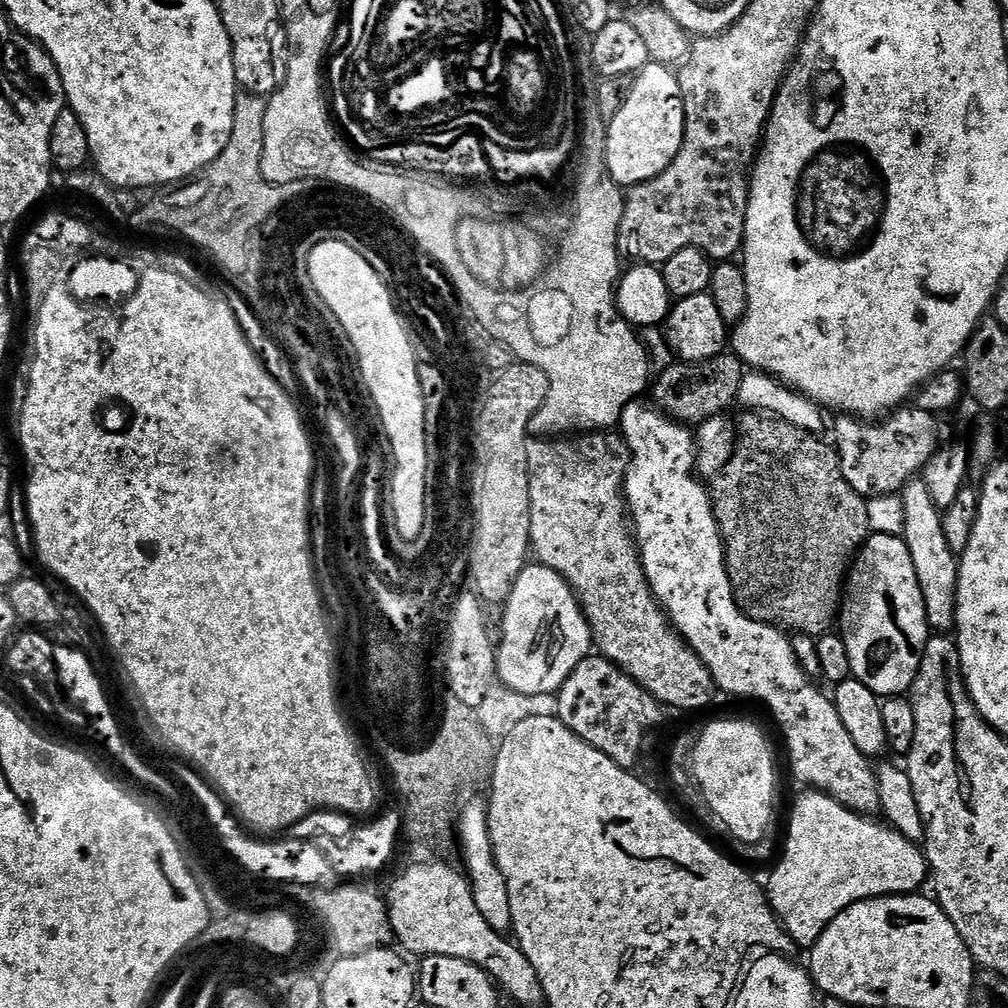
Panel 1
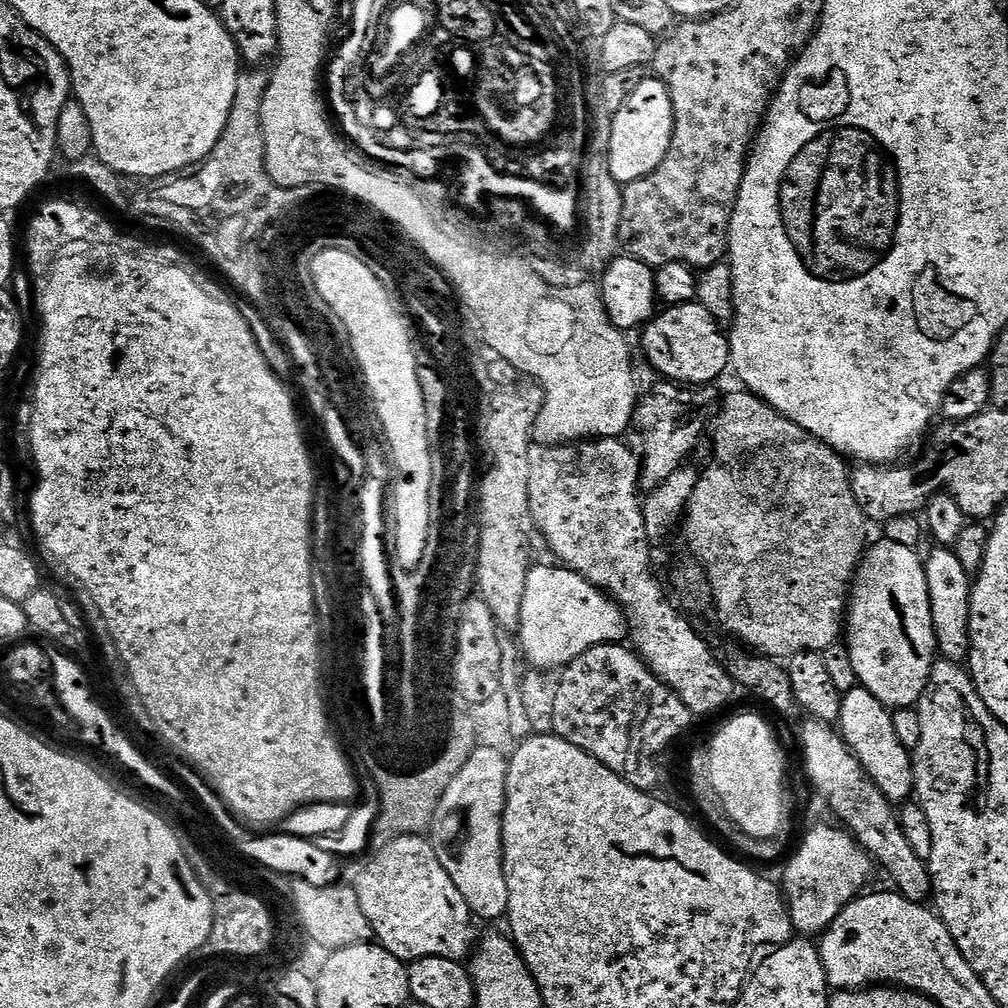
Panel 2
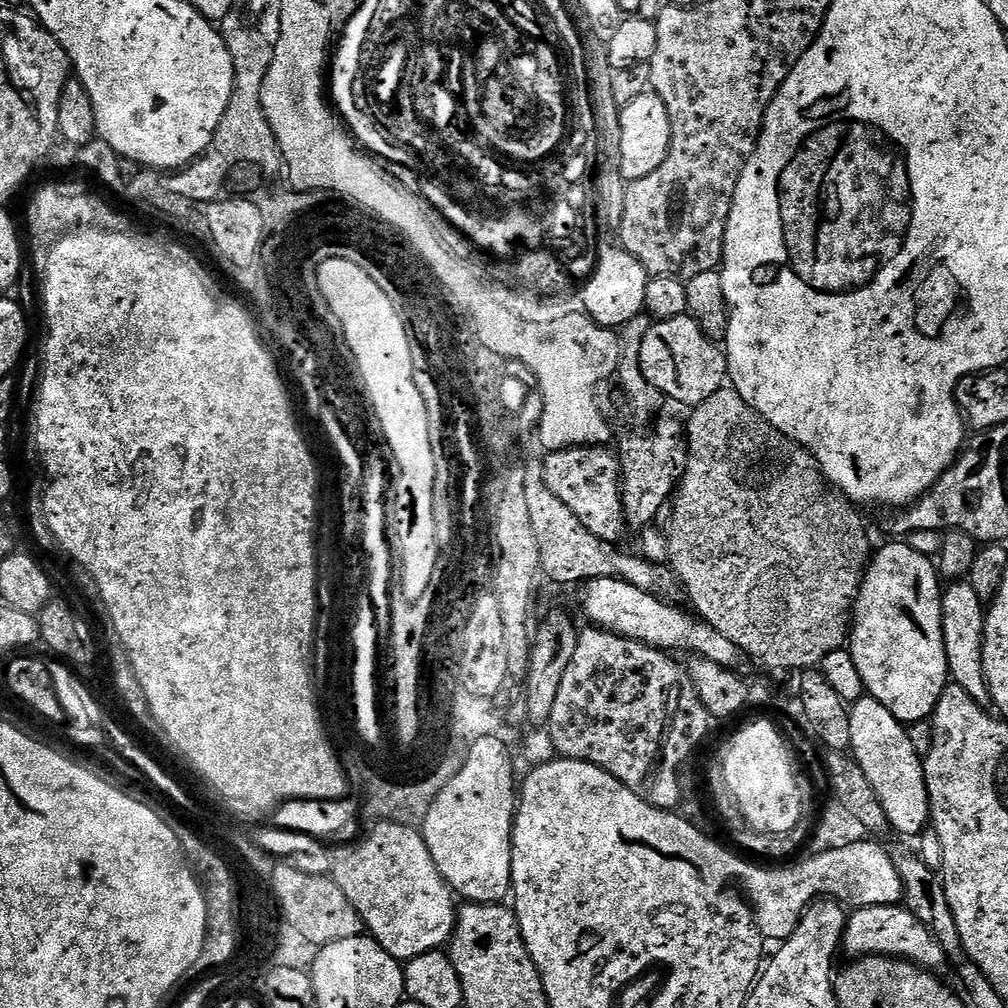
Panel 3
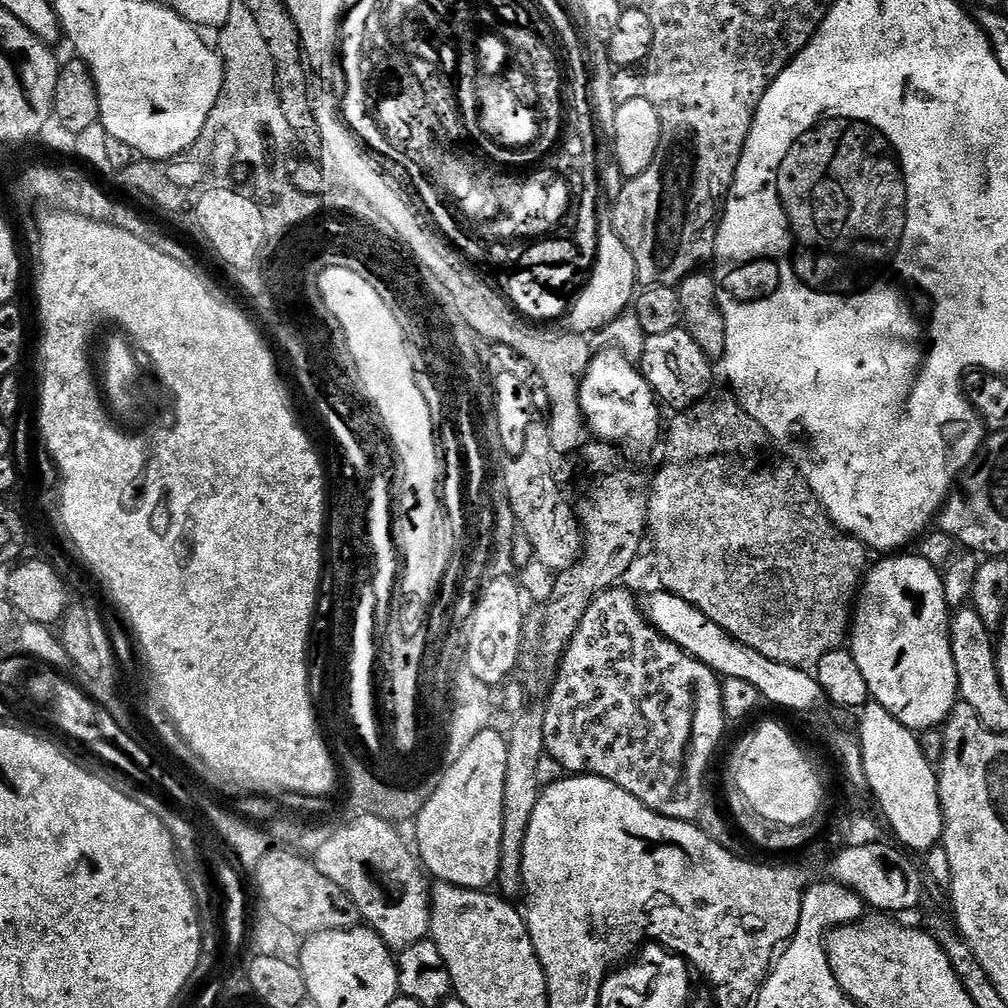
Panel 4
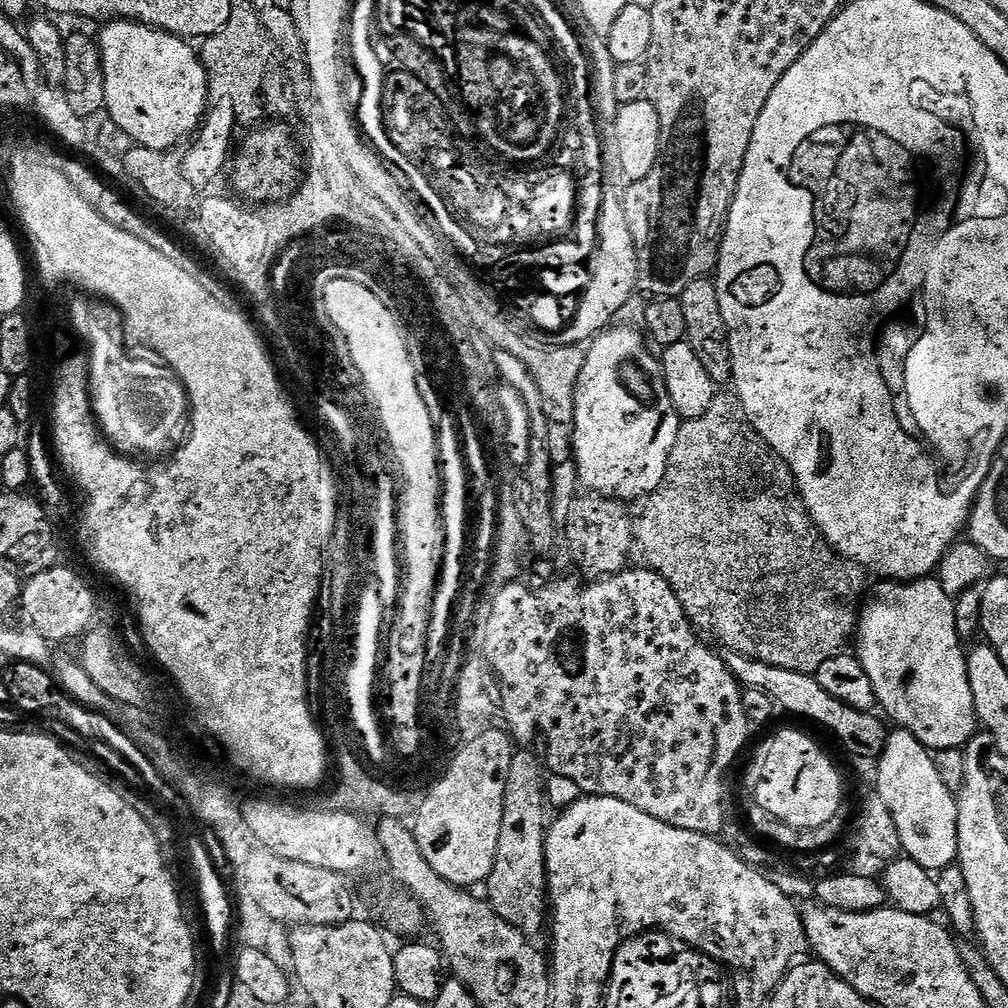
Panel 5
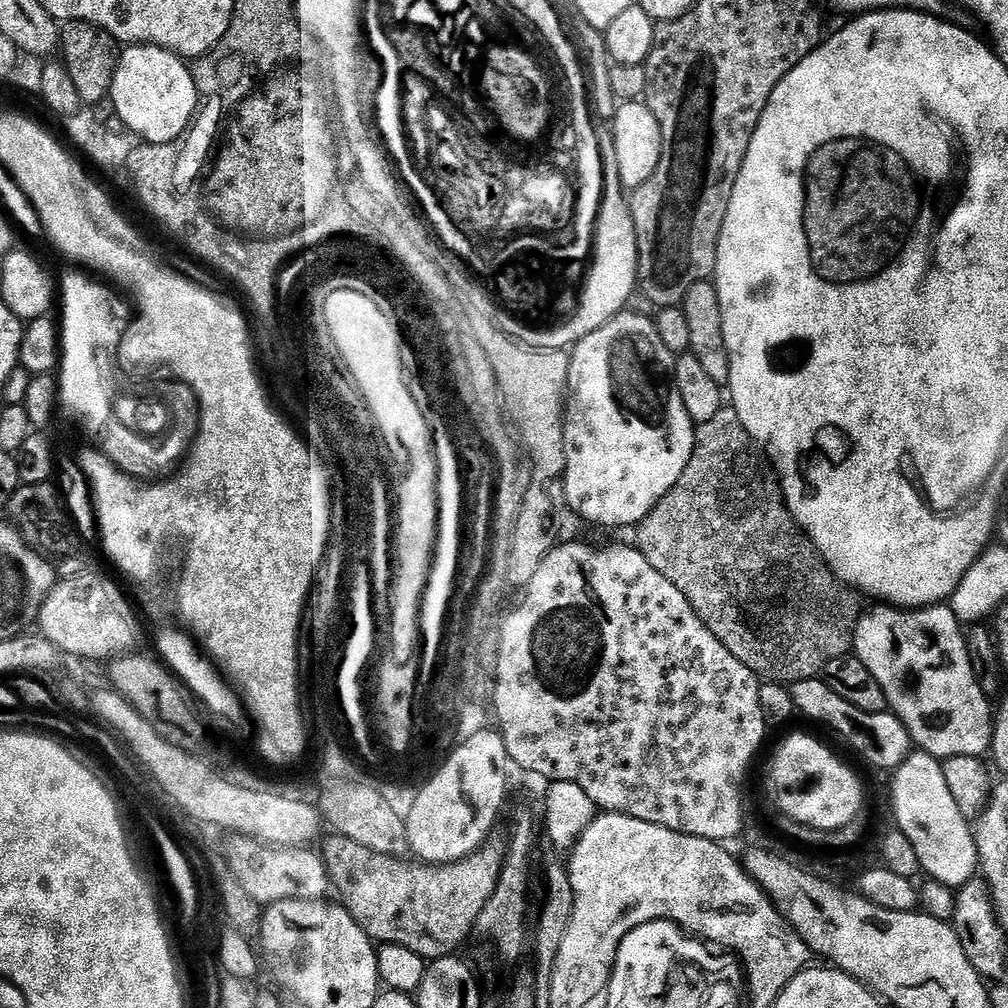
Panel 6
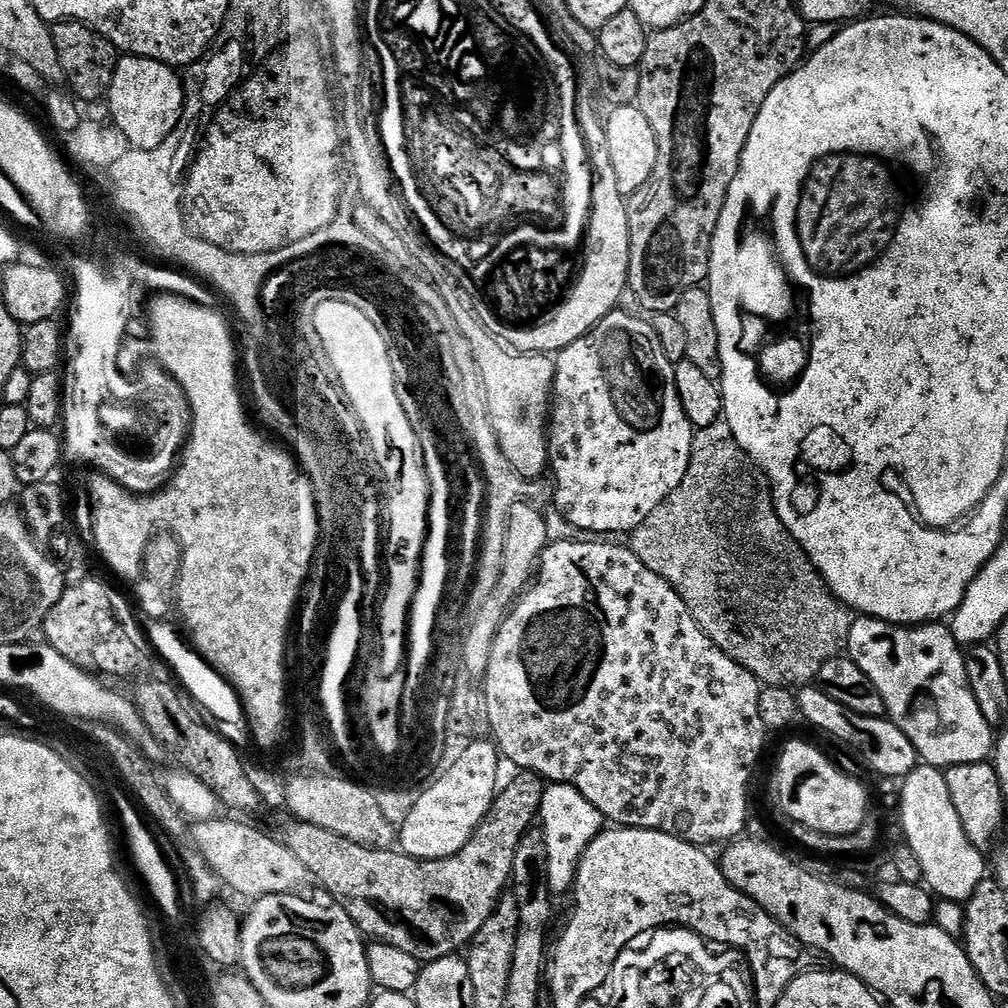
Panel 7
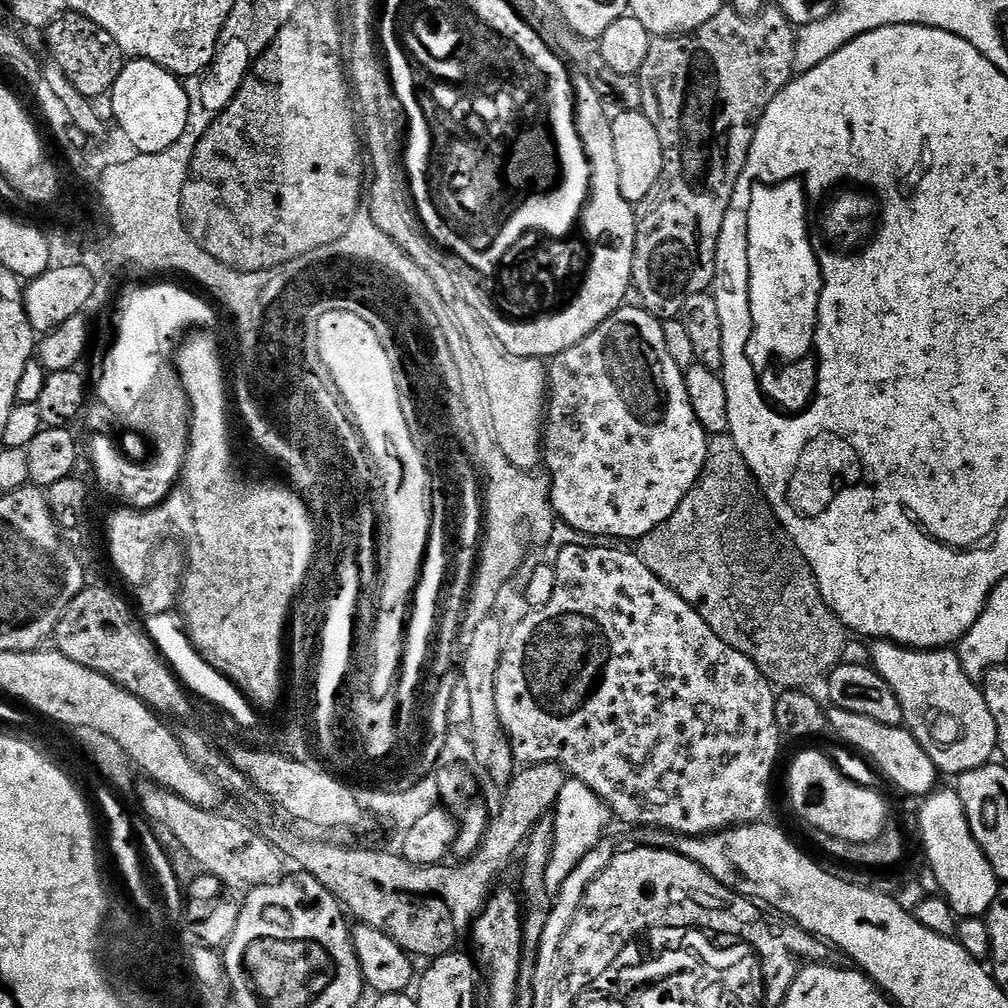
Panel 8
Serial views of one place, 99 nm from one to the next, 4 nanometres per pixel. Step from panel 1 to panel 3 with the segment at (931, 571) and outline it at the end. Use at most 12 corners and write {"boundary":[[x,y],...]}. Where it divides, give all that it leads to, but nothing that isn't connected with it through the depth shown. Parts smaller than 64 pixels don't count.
{"boundary":[[967,582],[943,589],[951,683],[974,702],[992,695],[982,666],[985,601]]}

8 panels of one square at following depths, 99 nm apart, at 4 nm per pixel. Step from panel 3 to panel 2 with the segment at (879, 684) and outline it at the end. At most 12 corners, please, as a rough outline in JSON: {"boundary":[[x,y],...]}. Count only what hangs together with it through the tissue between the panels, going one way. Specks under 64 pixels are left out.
{"boundary":[[883,538],[846,609],[857,681],[916,708],[938,659],[924,560]]}

